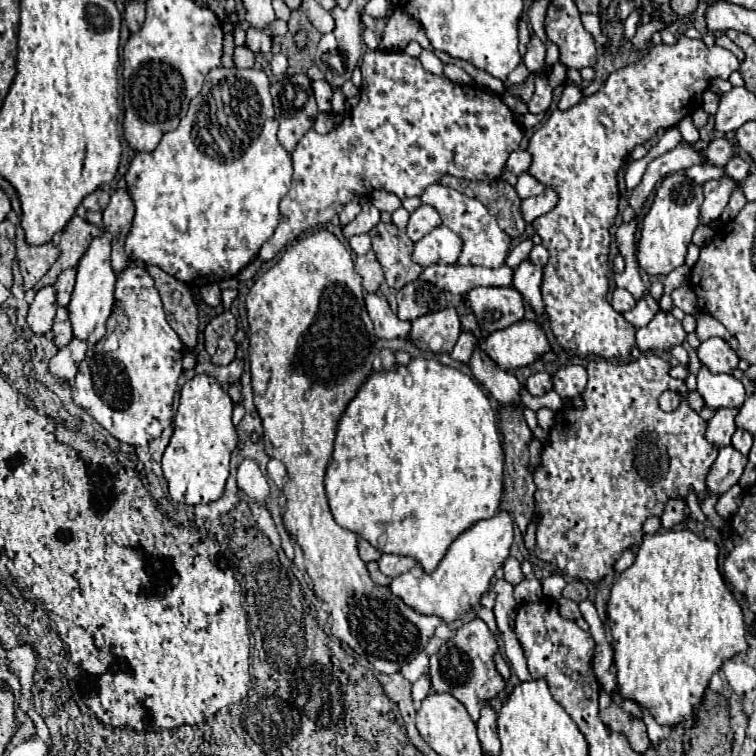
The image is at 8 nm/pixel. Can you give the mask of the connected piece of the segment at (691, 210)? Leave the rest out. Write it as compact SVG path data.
M683 172L669 174L655 190L653 204L641 220L641 236L637 242L637 262L649 276L665 276L685 262L687 246L699 226L699 208L703 202L701 184L689 180Z

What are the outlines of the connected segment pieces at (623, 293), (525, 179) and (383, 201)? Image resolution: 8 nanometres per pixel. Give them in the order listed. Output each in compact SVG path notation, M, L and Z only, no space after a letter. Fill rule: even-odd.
M617 288L617 290L613 292L611 306L613 306L617 312L627 312L627 310L631 310L631 308L635 306L635 298L633 298L633 296L631 296L627 290Z
M521 174L519 180L517 180L515 190L517 190L519 198L531 198L531 196L543 194L545 186L543 186L539 180L535 180L531 174Z
M377 190L371 194L371 204L379 210L387 210L389 214L393 214L399 206L401 206L401 200L391 194L391 192L385 192L385 190Z

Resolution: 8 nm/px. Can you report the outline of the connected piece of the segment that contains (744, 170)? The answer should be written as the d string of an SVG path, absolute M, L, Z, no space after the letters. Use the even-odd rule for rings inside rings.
M733 156L727 164L725 164L725 176L735 180L735 182L743 182L749 176L749 164L745 160L741 160L739 156Z

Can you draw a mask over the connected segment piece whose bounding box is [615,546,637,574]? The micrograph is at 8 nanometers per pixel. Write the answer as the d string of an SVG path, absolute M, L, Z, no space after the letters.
M631 546L629 550L625 550L625 552L621 554L621 558L619 558L617 564L615 564L615 572L617 572L617 574L621 574L625 568L629 568L629 566L635 562L635 556L637 556L635 552L637 552L637 548Z

